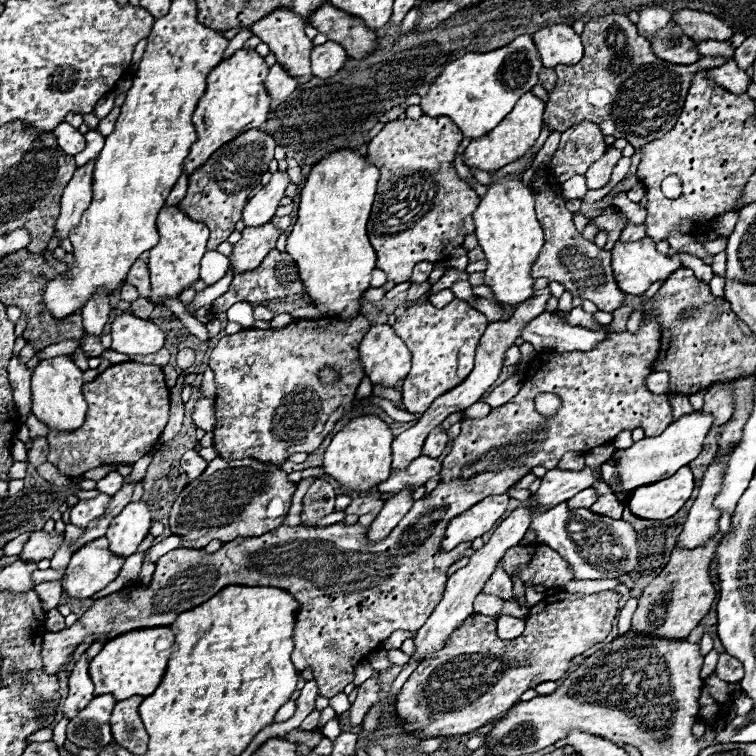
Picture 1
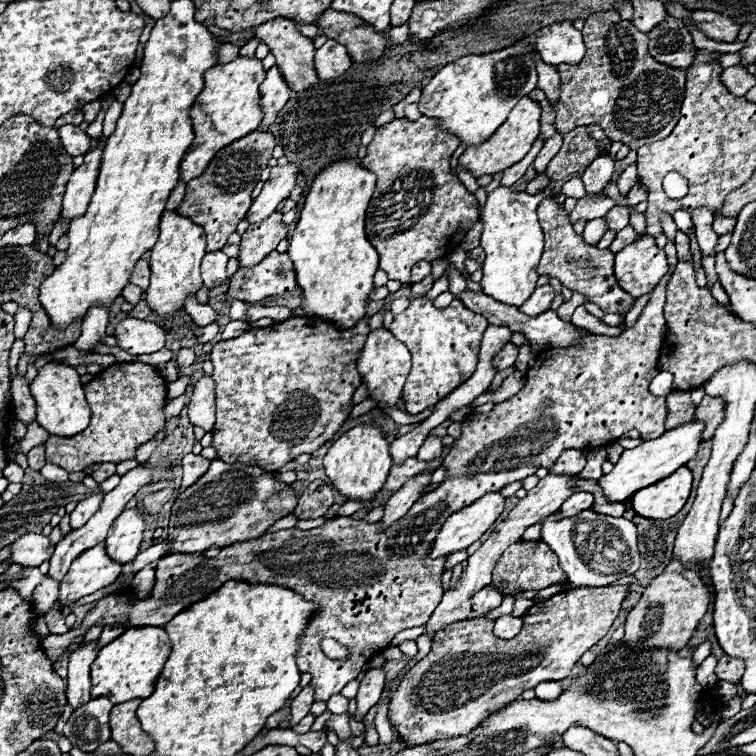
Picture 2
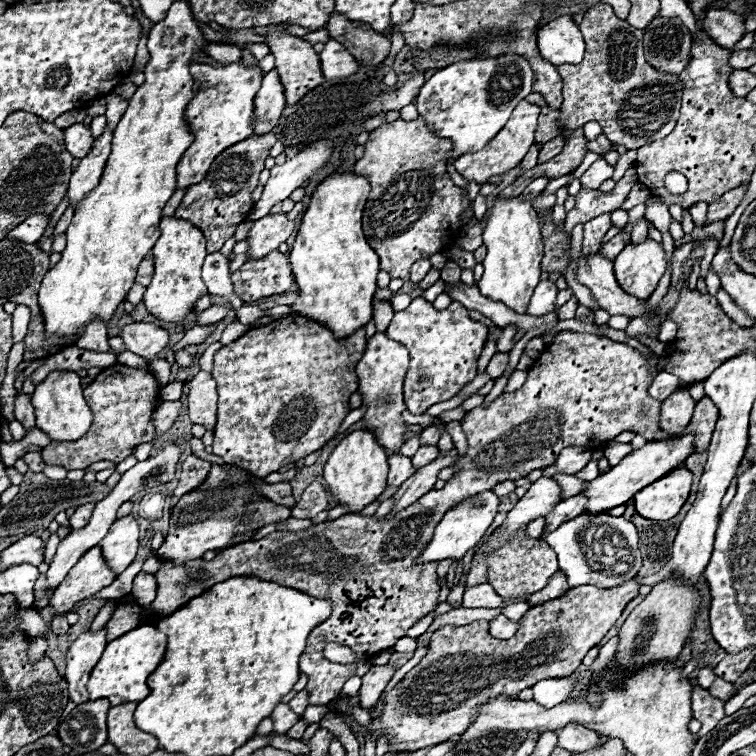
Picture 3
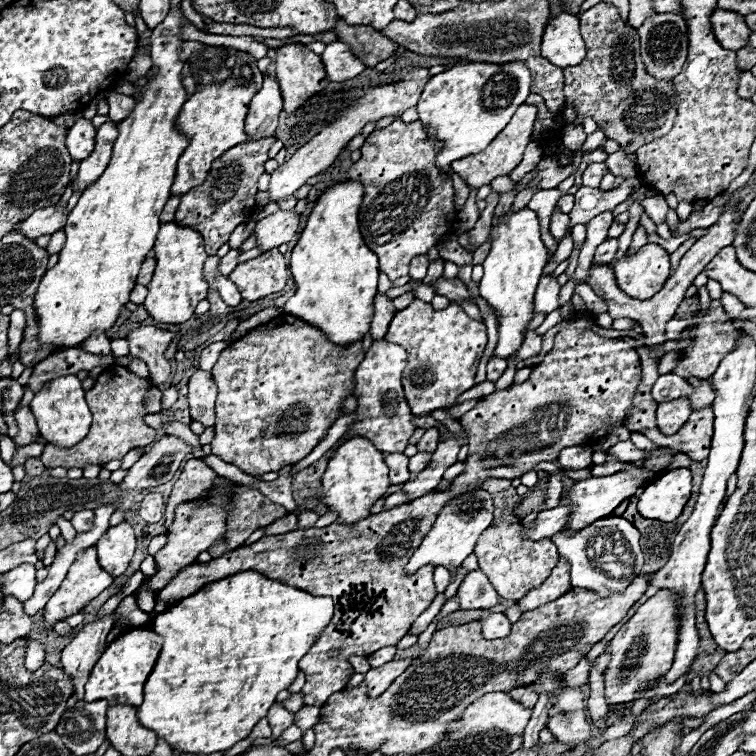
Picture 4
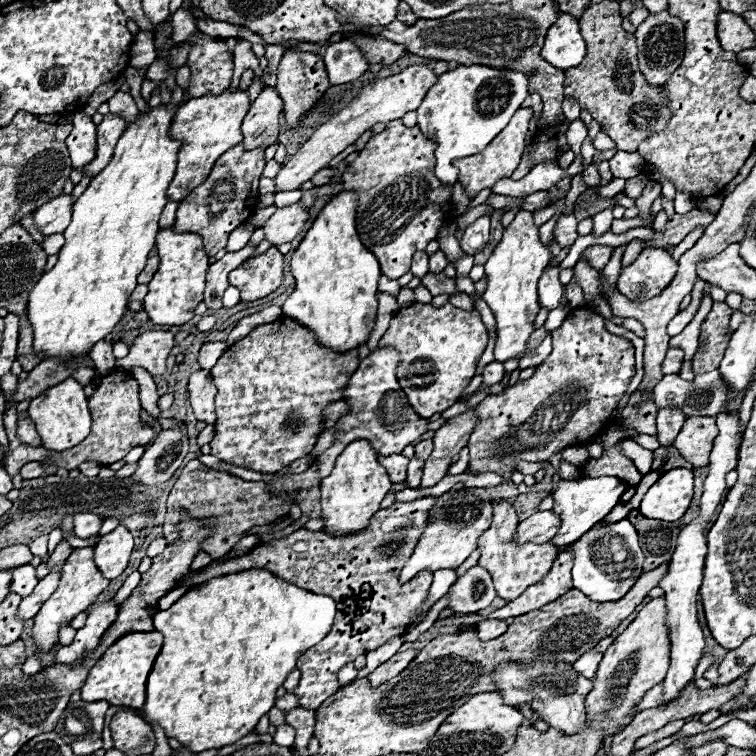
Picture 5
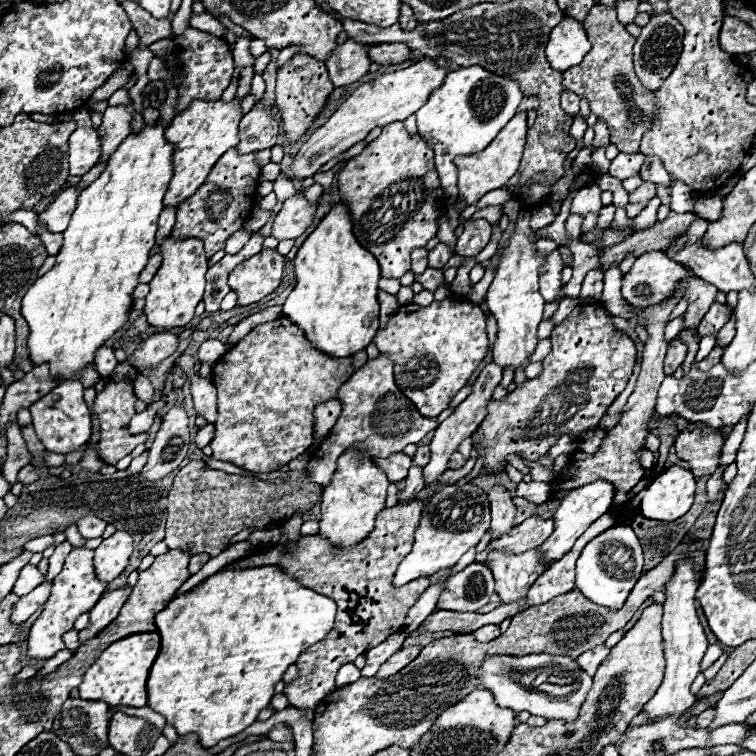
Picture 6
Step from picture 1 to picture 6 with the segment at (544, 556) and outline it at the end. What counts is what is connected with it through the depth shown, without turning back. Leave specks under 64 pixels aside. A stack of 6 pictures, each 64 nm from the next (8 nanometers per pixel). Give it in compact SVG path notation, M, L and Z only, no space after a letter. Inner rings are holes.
M494 486L488 492L490 508L492 508L492 526L490 526L490 542L512 530L516 508L512 504L512 496L502 488ZM532 548L522 554L490 550L486 566L494 574L496 594L500 596L502 604L524 600L528 588L536 582L540 574L548 570L540 548Z

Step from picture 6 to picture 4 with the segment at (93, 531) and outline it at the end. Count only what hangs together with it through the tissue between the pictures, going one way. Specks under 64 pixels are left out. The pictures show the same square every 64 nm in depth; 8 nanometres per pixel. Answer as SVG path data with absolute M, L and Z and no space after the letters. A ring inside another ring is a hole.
M80 510L80 512L74 512L70 522L76 528L76 532L80 532L80 530L88 530L88 526L92 526L92 518L94 518L92 510Z

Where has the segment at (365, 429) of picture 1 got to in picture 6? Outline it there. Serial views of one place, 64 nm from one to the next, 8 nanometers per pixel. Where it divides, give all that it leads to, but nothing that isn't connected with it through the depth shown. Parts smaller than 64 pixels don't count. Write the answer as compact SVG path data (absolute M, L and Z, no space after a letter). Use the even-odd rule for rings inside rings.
M348 448L338 458L338 468L322 492L320 534L324 534L324 538L328 538L336 546L350 546L352 542L366 538L368 530L372 530L374 526L376 514L384 508L388 486L390 482L386 474L366 452L362 452L360 448Z

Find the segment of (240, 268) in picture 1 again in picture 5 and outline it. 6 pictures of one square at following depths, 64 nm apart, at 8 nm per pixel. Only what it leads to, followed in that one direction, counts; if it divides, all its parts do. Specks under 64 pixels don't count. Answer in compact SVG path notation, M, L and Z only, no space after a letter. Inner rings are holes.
M300 202L288 208L278 208L262 226L264 240L268 240L272 246L292 242L304 228L306 218L308 218L308 210L304 210Z

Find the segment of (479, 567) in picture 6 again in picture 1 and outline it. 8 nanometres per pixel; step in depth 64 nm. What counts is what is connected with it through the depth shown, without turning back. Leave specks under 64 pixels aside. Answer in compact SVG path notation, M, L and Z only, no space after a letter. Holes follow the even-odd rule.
M480 594L474 602L474 612L490 616L490 618L498 618L502 612L502 604L504 602L500 602L500 598L496 598L492 594Z

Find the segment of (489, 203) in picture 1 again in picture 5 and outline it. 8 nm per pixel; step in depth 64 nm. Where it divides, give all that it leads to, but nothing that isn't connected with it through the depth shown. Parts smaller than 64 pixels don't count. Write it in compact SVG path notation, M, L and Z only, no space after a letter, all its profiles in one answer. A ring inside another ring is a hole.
M520 210L512 224L504 228L500 244L492 250L492 256L484 264L486 268L486 290L482 298L490 306L498 322L498 338L494 346L496 362L506 362L516 358L526 350L526 342L530 332L534 332L534 318L540 312L538 304L538 278L548 266L552 254L546 246L542 246L538 228L534 224L534 214L528 210Z

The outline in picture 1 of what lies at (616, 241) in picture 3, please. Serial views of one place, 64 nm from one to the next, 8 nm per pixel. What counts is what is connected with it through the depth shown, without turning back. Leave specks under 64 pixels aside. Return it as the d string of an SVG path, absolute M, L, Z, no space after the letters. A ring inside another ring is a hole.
M626 224L626 228L620 234L622 242L632 242L632 240L642 240L646 236L646 226L644 224Z

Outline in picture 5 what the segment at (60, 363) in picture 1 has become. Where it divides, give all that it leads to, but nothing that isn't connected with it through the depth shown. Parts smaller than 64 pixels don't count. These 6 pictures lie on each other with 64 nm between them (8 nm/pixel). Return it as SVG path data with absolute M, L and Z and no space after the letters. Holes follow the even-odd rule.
M66 378L64 382L44 390L40 396L30 400L30 408L28 408L30 418L36 424L36 430L42 438L42 446L48 450L68 450L76 444L80 444L88 434L90 434L90 412L88 412L88 404L86 404L86 394L82 390L82 384L78 384L74 378Z

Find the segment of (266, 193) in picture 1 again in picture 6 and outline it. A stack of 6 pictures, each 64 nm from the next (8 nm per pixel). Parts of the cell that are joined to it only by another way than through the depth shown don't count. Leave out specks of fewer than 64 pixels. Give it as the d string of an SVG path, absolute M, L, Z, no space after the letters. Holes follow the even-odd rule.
M422 58L420 62L398 70L398 72L390 72L390 74L382 74L372 82L362 84L332 116L330 120L320 126L300 148L300 152L294 156L294 162L290 164L290 172L286 172L286 176L294 182L294 180L304 180L314 176L328 160L332 160L334 156L346 152L348 148L352 148L356 142L364 140L366 134L376 128L376 126L386 126L388 122L402 122L406 120L410 114L414 114L426 100L428 94L432 94L432 90L436 90L436 86L440 86L440 82L444 80L444 74L448 74L448 66L438 68L436 62L432 58Z

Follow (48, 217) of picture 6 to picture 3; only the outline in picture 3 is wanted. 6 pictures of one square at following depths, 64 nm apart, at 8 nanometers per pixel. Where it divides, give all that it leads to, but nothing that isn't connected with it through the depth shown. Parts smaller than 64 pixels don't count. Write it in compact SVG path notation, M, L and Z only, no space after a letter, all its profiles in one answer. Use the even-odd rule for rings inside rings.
M34 214L32 218L26 218L22 224L18 224L14 230L8 232L6 238L10 240L20 240L24 244L36 244L40 240L40 236L46 232L50 218L44 214Z

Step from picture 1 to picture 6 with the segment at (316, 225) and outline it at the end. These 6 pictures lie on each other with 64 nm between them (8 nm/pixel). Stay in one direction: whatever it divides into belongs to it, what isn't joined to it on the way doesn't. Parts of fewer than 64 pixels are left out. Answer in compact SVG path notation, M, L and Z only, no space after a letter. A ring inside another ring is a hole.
M338 202L304 240L292 260L296 286L286 298L284 316L300 326L308 340L334 358L346 358L364 350L378 332L378 280L376 258L364 250L352 234L348 206Z

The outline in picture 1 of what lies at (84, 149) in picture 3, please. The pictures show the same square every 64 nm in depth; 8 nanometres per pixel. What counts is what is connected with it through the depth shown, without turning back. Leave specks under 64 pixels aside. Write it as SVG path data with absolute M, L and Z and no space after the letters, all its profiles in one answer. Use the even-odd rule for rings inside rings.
M62 122L60 126L56 126L56 130L52 130L52 134L56 136L60 148L70 156L74 156L86 148L84 136L74 126L70 126L68 122Z

